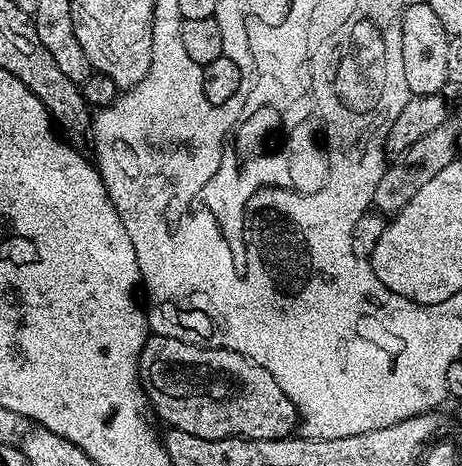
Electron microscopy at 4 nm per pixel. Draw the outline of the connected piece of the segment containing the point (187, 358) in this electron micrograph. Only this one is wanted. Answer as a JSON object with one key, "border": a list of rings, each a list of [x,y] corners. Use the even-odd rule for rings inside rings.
{"border":[[[150,334],[141,350],[139,369],[152,414],[158,420],[166,419],[172,430],[195,433],[204,439],[284,439],[294,434],[293,426],[298,426],[297,406],[279,389],[277,378],[240,351],[190,343],[184,337]]]}

